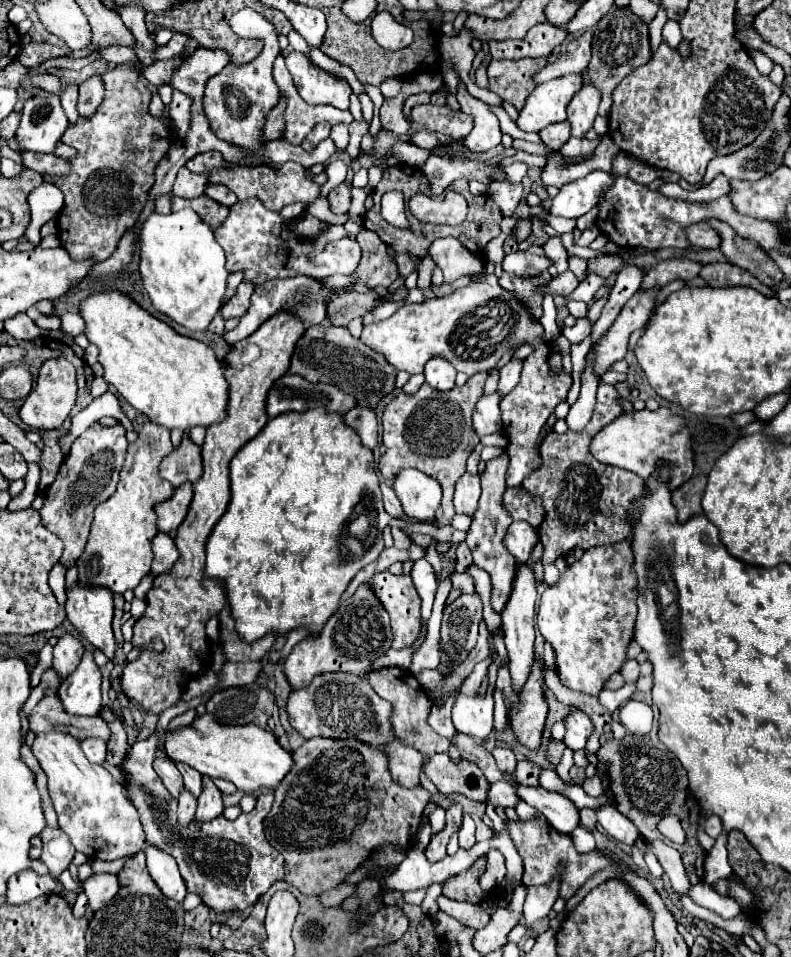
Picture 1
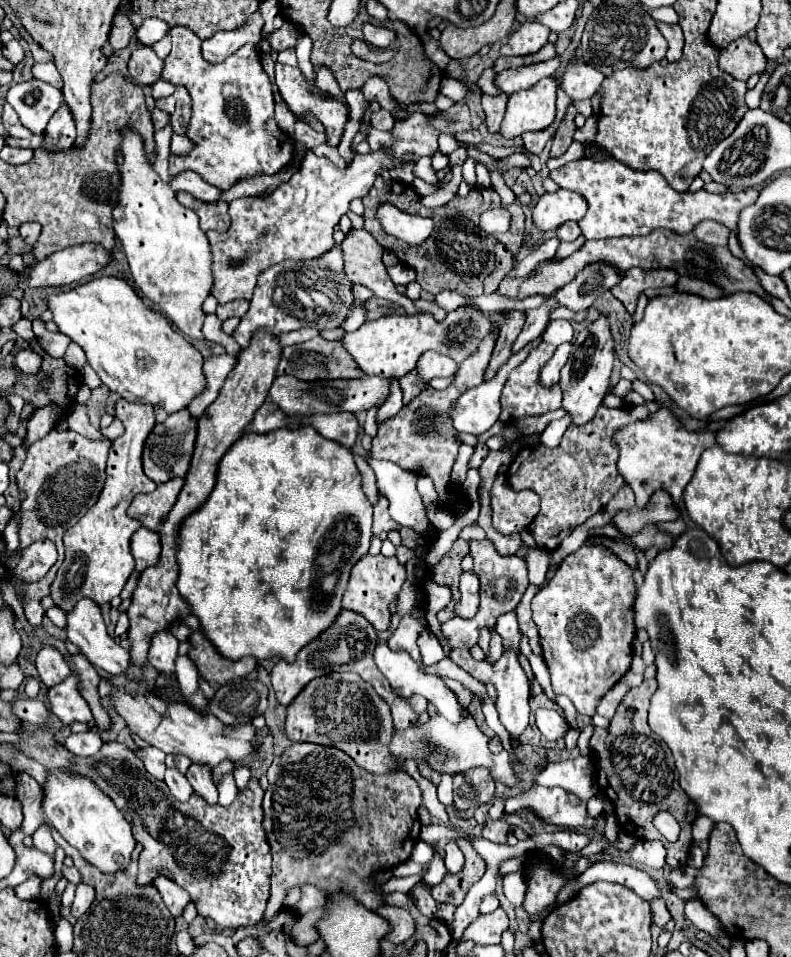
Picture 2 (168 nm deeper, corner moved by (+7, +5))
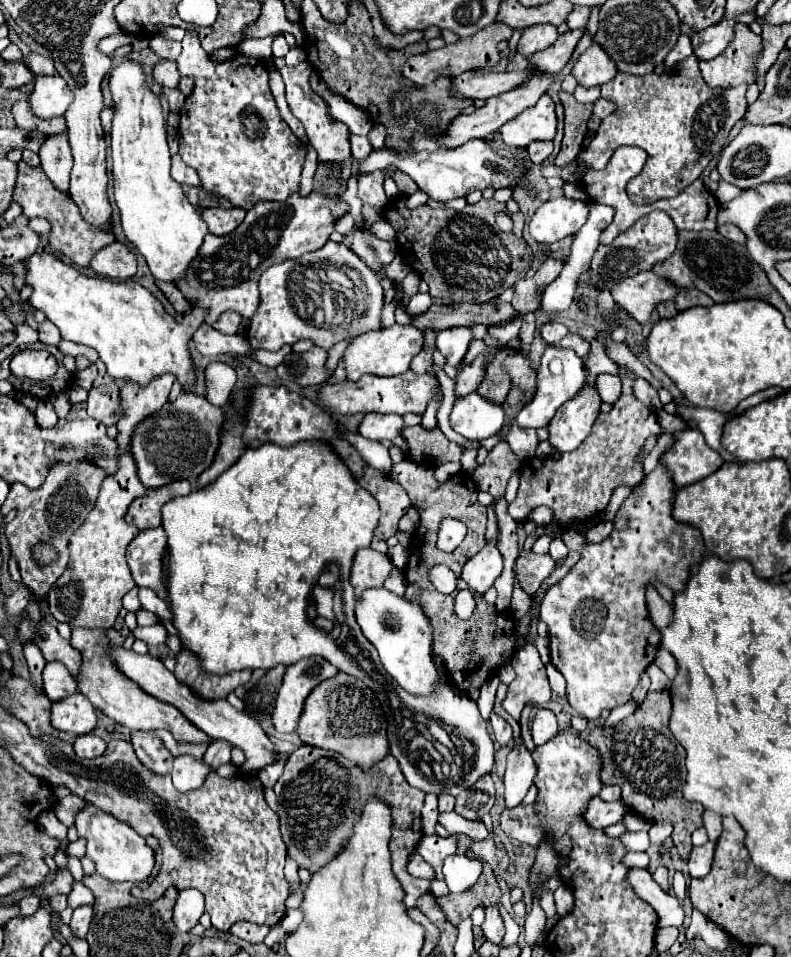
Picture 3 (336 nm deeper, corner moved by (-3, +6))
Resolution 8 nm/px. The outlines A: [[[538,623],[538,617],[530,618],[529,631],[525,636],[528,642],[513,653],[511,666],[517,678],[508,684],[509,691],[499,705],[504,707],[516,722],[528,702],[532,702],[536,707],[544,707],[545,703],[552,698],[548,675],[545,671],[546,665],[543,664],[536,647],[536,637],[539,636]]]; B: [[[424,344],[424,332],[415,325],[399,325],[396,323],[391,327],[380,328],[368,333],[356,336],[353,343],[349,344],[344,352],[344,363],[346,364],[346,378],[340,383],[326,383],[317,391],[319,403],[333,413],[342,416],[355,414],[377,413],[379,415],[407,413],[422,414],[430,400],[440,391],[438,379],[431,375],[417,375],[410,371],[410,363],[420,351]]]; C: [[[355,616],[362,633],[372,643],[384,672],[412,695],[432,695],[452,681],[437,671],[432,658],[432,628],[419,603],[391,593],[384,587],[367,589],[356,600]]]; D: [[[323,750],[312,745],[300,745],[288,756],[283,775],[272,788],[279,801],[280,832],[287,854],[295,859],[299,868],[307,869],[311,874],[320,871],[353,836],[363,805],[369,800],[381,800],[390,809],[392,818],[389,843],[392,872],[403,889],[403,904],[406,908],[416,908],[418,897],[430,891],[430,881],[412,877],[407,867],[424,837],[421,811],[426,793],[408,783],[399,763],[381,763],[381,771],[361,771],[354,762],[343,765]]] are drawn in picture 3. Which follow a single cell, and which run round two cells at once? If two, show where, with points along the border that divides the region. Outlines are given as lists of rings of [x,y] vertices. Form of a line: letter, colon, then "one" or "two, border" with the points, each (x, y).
A: one
B: two, border (409, 371), (389, 376), (365, 373), (356, 380), (345, 378)
C: one
D: one

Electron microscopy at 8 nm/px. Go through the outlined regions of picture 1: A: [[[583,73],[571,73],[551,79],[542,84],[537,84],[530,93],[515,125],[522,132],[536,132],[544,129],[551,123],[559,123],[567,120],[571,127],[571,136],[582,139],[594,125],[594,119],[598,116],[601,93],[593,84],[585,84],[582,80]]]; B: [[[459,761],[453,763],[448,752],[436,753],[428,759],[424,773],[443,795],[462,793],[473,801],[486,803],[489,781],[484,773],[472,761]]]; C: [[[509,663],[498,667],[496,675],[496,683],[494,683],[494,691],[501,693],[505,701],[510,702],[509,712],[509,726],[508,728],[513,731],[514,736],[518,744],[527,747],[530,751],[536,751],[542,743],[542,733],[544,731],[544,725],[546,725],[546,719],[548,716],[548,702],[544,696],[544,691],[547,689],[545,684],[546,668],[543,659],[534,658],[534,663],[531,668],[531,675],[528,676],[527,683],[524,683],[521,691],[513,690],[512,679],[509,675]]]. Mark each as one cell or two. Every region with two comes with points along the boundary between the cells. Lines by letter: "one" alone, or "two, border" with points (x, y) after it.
A: two, border (585, 84), (567, 103), (567, 119)
B: one
C: one

